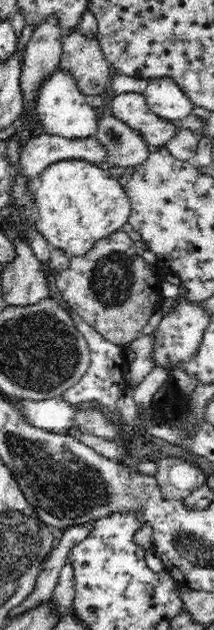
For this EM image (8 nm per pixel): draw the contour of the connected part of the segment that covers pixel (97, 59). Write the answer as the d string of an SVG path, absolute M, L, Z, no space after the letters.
M75 29L64 36L62 50L59 71L71 75L82 94L101 95L112 77L98 40L83 36L79 29Z

